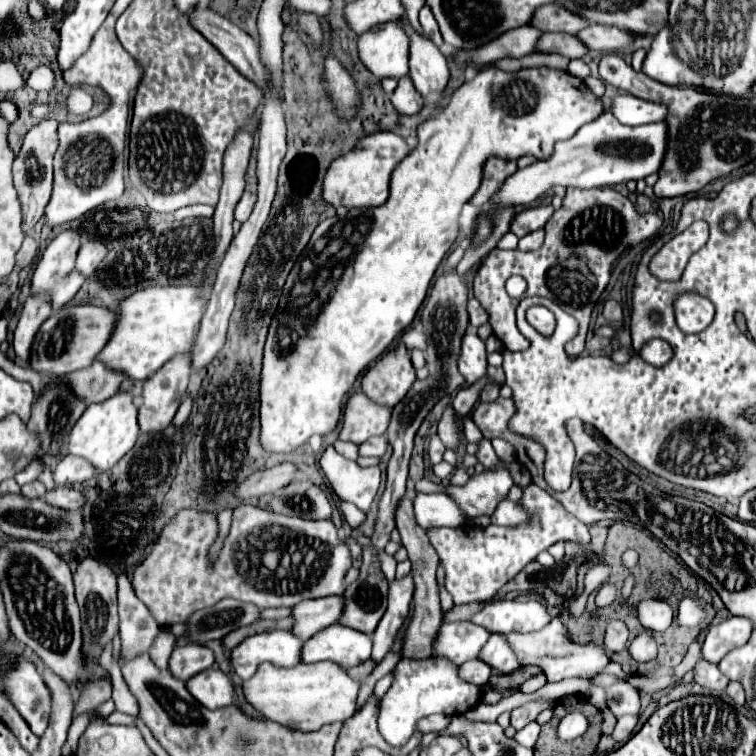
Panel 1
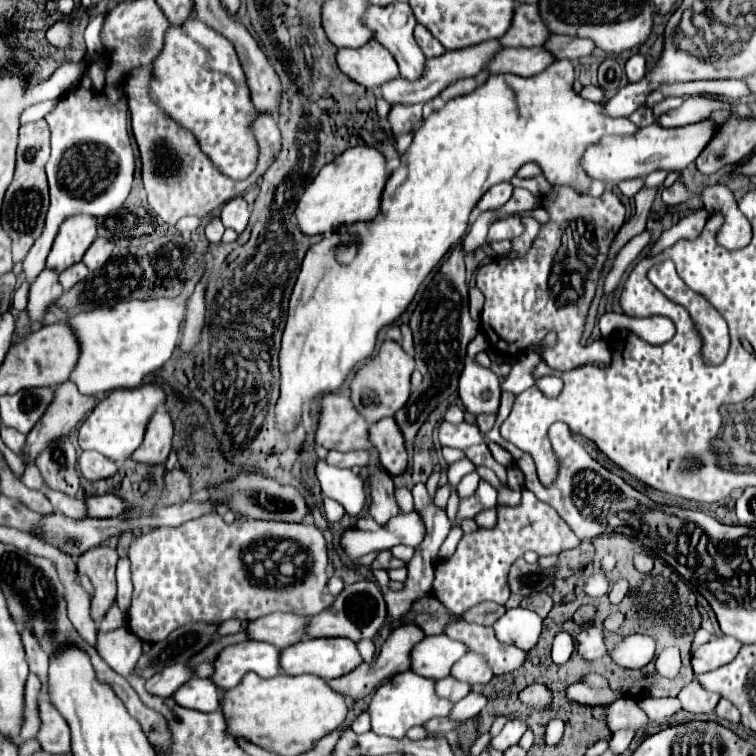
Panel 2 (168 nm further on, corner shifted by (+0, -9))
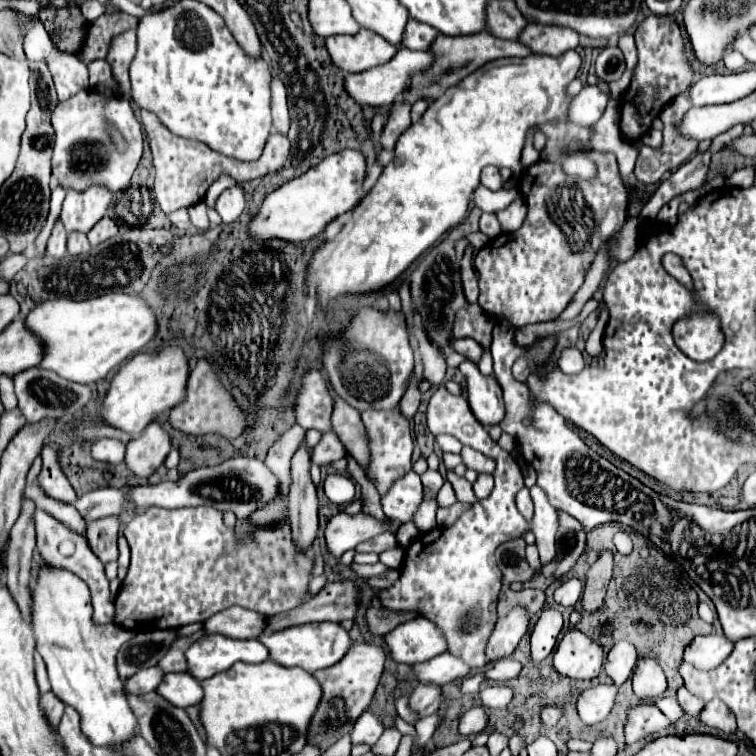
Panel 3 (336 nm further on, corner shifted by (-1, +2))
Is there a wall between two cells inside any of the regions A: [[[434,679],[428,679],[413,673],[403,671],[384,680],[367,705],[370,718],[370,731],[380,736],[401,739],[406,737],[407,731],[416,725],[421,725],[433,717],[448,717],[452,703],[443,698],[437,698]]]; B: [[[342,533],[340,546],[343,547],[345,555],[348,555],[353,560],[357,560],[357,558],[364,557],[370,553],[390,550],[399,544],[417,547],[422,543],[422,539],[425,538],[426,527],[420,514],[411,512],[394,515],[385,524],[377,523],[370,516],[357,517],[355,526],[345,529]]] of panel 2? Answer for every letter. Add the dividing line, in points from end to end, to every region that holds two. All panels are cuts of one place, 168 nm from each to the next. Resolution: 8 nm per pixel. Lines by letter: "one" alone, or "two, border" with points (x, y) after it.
A: one
B: one

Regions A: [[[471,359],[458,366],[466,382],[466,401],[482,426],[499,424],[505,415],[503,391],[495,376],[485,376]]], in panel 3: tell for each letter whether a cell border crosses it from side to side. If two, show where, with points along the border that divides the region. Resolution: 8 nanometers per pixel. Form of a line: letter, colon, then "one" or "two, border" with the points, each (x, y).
A: one

